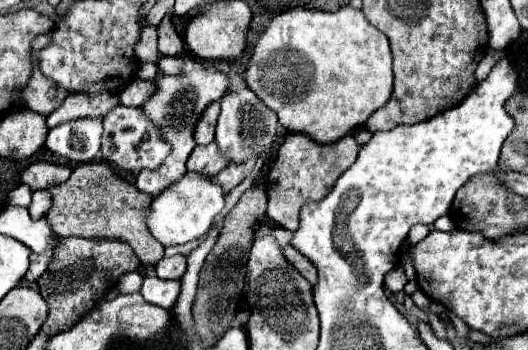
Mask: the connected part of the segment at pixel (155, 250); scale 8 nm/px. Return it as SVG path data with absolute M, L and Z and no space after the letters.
M107 163L77 165L71 177L49 189L53 195L53 207L47 211L53 231L59 237L91 237L91 239L117 239L129 243L141 263L155 265L163 257L161 243L147 231L147 215L151 197L137 187L115 177Z

